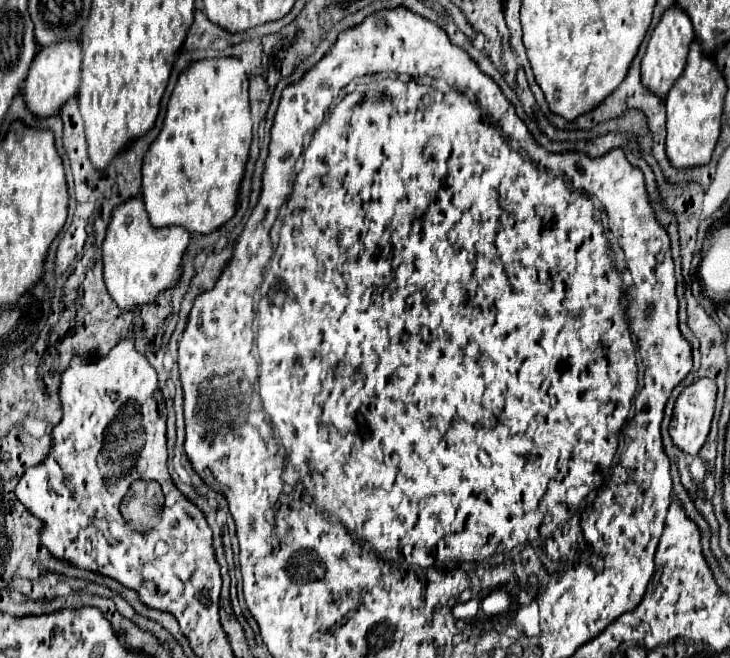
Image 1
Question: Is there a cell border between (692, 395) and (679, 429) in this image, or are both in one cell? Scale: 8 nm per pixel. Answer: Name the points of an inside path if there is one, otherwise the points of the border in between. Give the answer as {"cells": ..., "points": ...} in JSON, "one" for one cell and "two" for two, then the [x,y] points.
{"cells":"one","points":[[683,406]]}

